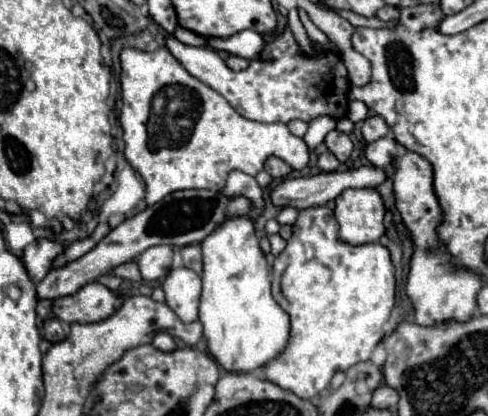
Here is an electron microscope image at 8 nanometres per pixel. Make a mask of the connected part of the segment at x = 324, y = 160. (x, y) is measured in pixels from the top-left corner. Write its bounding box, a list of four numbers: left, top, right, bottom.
[319,152,339,172]

